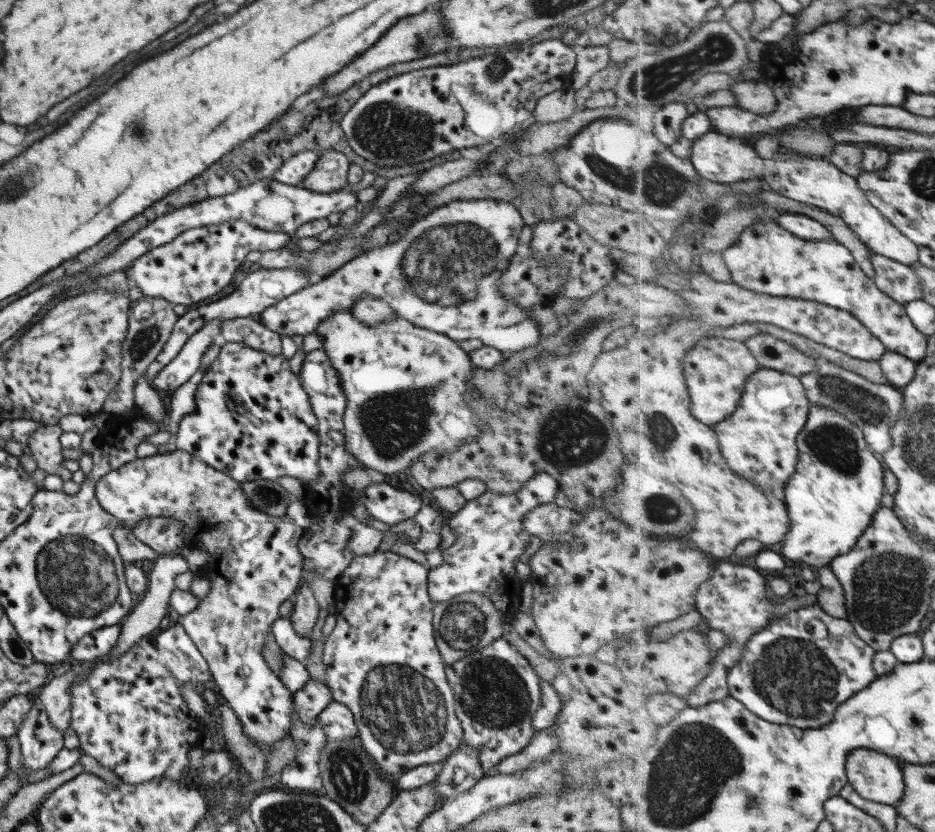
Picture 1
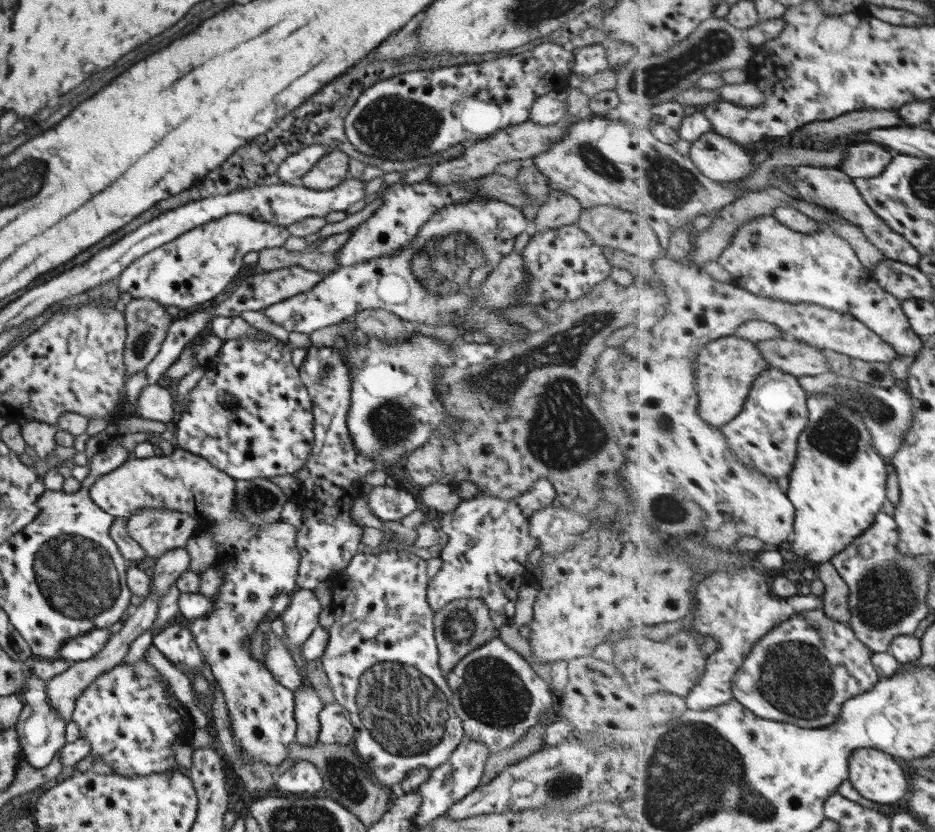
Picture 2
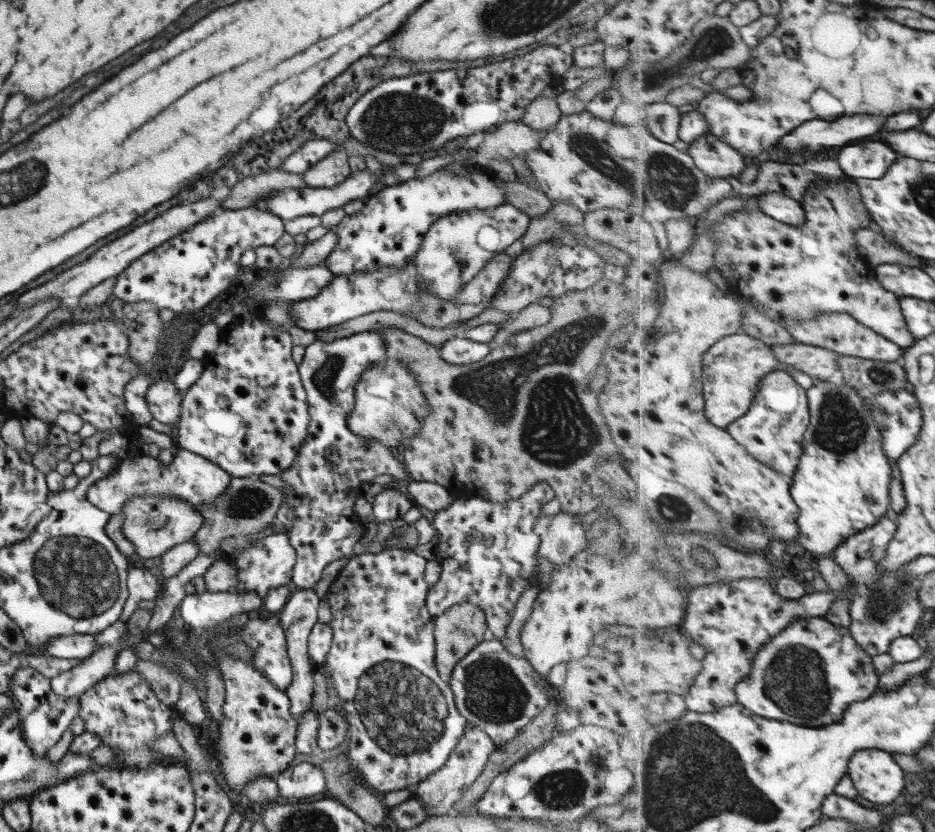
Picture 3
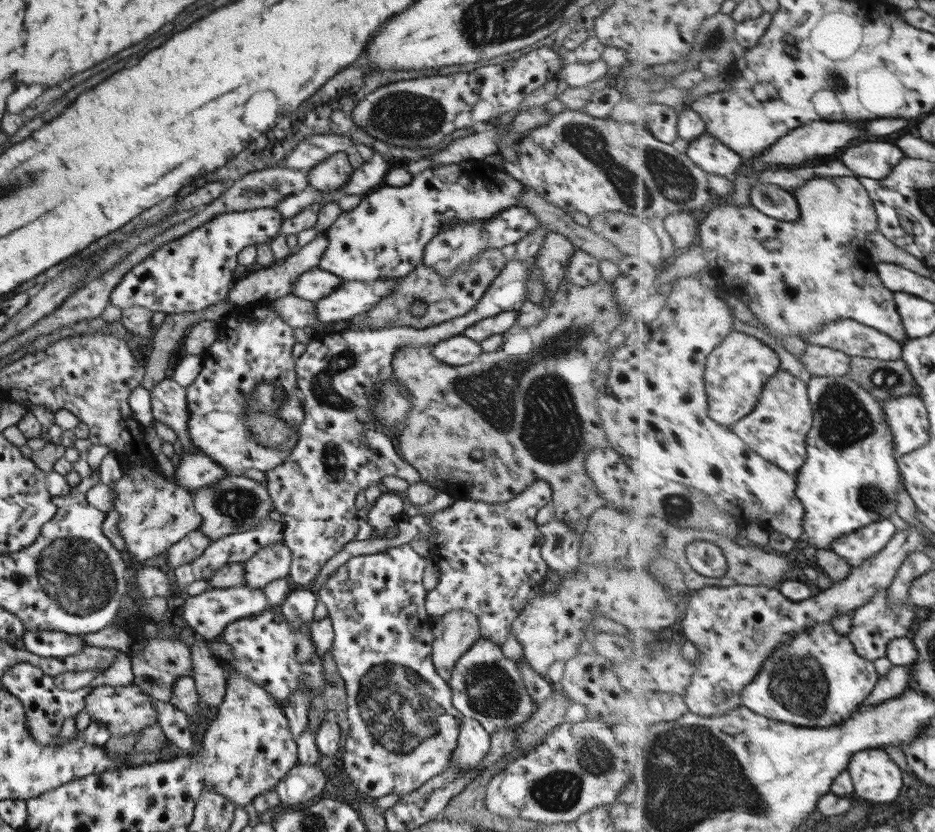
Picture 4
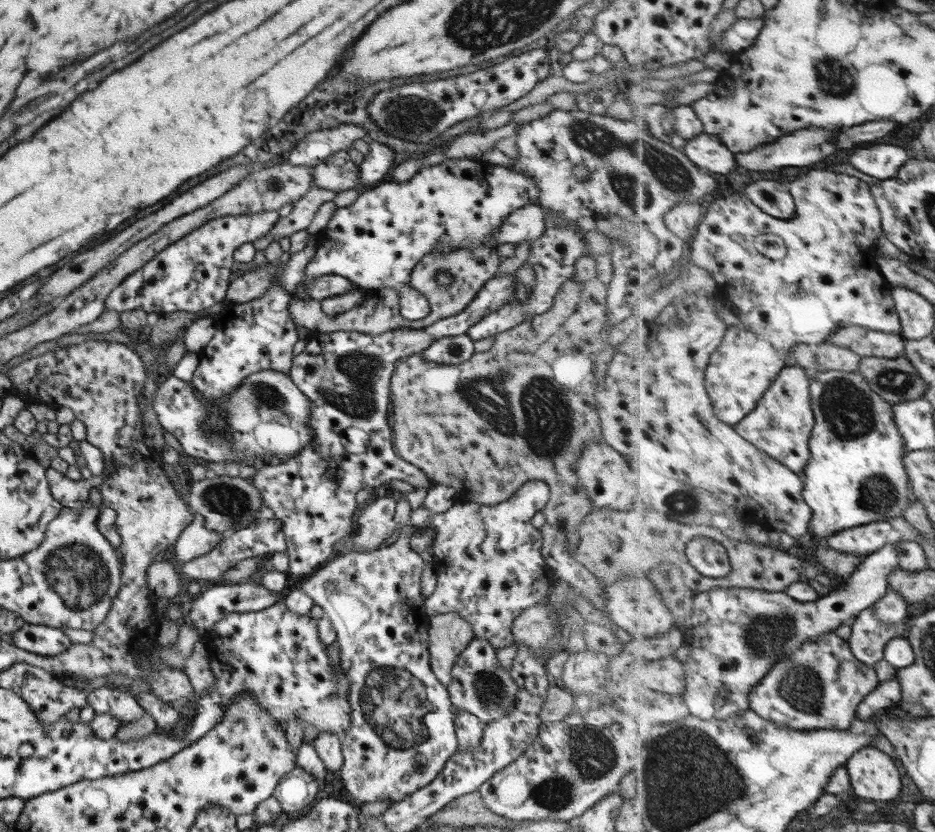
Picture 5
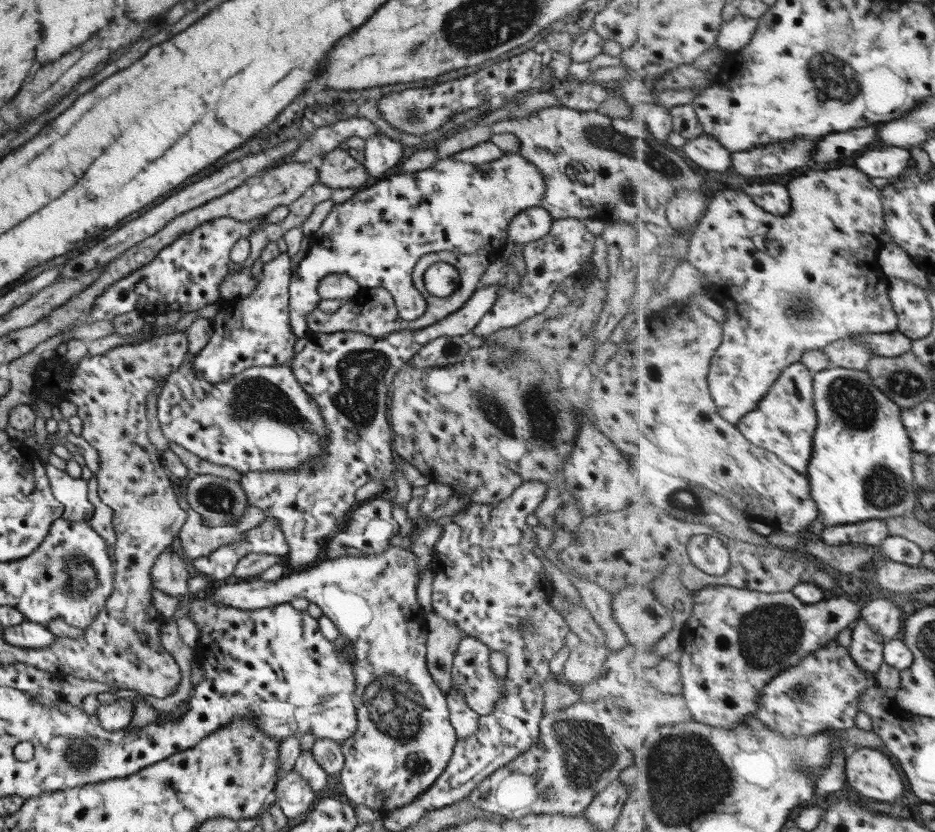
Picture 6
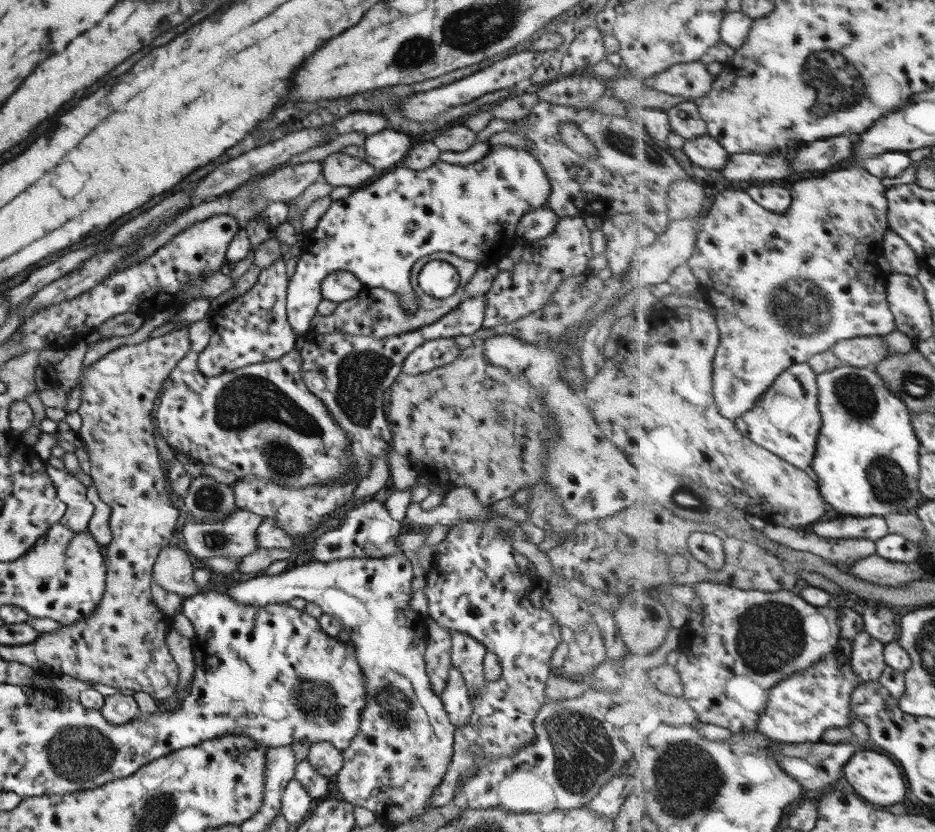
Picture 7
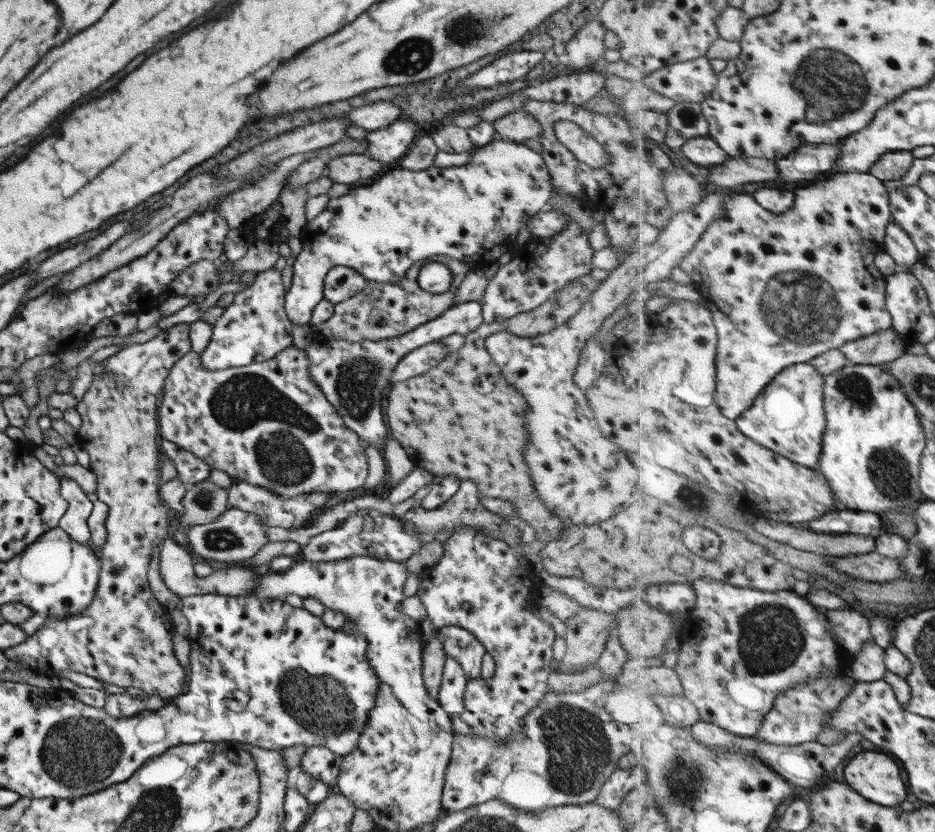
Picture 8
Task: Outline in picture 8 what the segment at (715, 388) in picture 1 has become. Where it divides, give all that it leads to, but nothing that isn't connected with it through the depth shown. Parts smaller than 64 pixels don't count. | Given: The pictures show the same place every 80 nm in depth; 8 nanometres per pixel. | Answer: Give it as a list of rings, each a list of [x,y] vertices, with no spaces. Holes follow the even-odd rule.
[[[870,172],[835,173],[820,183],[806,182],[795,190],[795,205],[787,213],[775,214],[761,206],[753,194],[733,192],[727,195],[725,218],[711,223],[711,227],[702,235],[702,241],[694,250],[686,254],[680,268],[693,278],[693,286],[701,295],[703,306],[708,306],[715,315],[715,324],[719,327],[719,356],[717,402],[727,418],[736,422],[746,410],[753,406],[758,396],[774,381],[774,378],[791,365],[809,363],[813,358],[828,351],[840,349],[849,341],[871,336],[880,330],[893,329],[892,314],[886,307],[887,276],[875,266],[875,256],[885,251],[886,230],[893,221],[890,208],[890,192],[883,186],[883,180]]]

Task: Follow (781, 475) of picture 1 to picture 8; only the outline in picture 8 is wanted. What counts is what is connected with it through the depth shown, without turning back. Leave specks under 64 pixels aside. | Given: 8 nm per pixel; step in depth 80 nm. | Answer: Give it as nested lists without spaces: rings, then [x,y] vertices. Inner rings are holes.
[[[811,363],[791,365],[782,370],[758,396],[755,404],[739,418],[738,427],[755,442],[785,455],[793,462],[818,469],[823,452],[826,415],[825,375]]]

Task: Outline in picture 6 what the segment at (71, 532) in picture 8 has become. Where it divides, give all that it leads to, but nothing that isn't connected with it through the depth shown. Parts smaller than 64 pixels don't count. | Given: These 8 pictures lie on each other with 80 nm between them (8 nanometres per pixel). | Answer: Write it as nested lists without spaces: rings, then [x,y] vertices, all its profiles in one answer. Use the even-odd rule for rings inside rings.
[[[45,465],[46,478],[52,495],[63,506],[60,518],[70,520],[88,520],[93,514],[93,505],[87,501],[87,482],[80,478],[71,478],[63,470],[58,470],[52,465]]]

